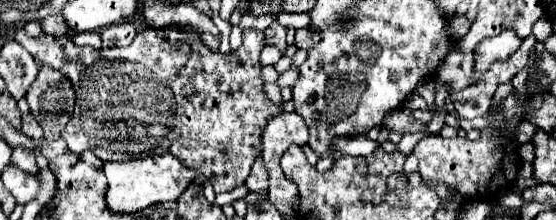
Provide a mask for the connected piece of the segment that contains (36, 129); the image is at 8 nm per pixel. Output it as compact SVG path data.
M28 113L28 115L24 115L22 119L24 119L22 131L24 131L30 139L34 139L36 143L44 143L44 131L42 131L42 127L38 125L38 121L34 119L34 115Z

